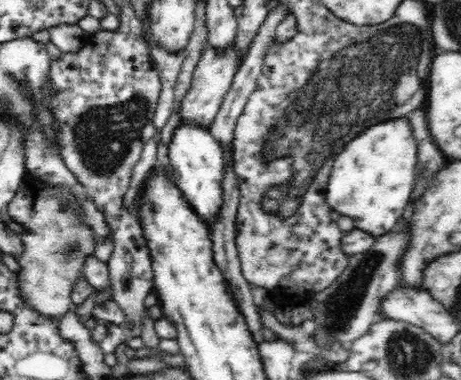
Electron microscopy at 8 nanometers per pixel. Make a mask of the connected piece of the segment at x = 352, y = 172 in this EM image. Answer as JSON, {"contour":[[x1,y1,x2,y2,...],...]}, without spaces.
{"contour":[[394,118,366,128,354,140,346,143,336,156,327,185,327,204,340,215,354,219,356,229,376,235,376,238,389,233,394,224,408,213,406,210,410,205,412,186,418,178,416,152,416,140,408,118]]}

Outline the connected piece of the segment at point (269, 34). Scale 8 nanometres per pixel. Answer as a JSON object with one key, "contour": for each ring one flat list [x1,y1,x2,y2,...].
{"contour":[[279,1,278,4,266,15,260,28,257,30,256,36,252,39,247,50,247,55,243,58,239,69,236,71,230,90,226,93,220,111,218,112,218,115,216,115,213,124,209,129,215,136,216,140,218,140,218,143,222,146,228,146,228,148,231,148,232,150,234,128,236,128,239,116,244,112,244,107,248,102,249,96,256,88,262,64,264,64,264,56,266,55,266,52,270,50,270,46,274,44,276,28,278,28,278,24,284,20,284,16,288,16,288,14,291,13,290,9,288,9,288,5,284,5,282,1]]}

